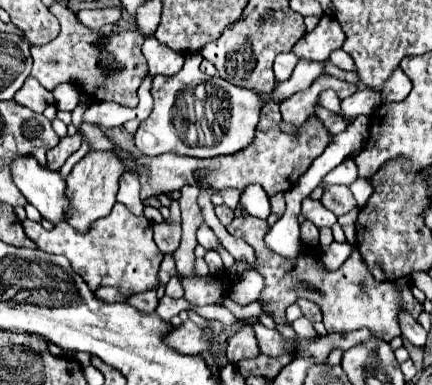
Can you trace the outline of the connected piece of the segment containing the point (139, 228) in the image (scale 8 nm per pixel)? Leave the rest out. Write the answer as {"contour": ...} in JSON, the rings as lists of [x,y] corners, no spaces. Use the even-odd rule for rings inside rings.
{"contour":[[[119,202],[113,206],[109,216],[95,220],[87,232],[79,232],[67,222],[55,226],[51,232],[31,220],[25,220],[23,228],[39,250],[63,254],[71,262],[71,268],[81,274],[93,291],[103,286],[113,286],[121,294],[129,296],[157,288],[157,266],[161,264],[163,254],[153,240],[153,226],[147,218],[137,218]]]}

